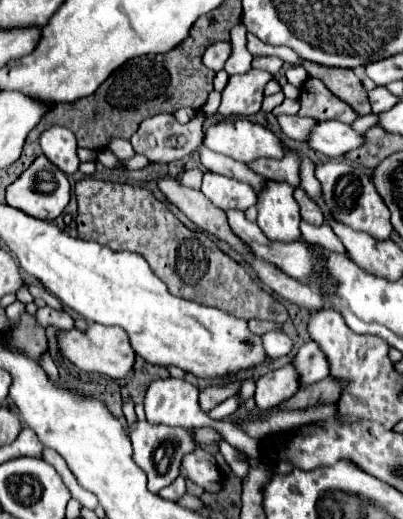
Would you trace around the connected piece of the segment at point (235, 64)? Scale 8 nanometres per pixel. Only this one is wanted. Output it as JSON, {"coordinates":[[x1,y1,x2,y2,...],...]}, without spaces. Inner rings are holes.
{"coordinates":[[238,24,232,30,232,54,224,66,224,70,232,76,232,74,242,74,250,70,250,62,252,62,252,54,246,50,246,28,242,24]]}

